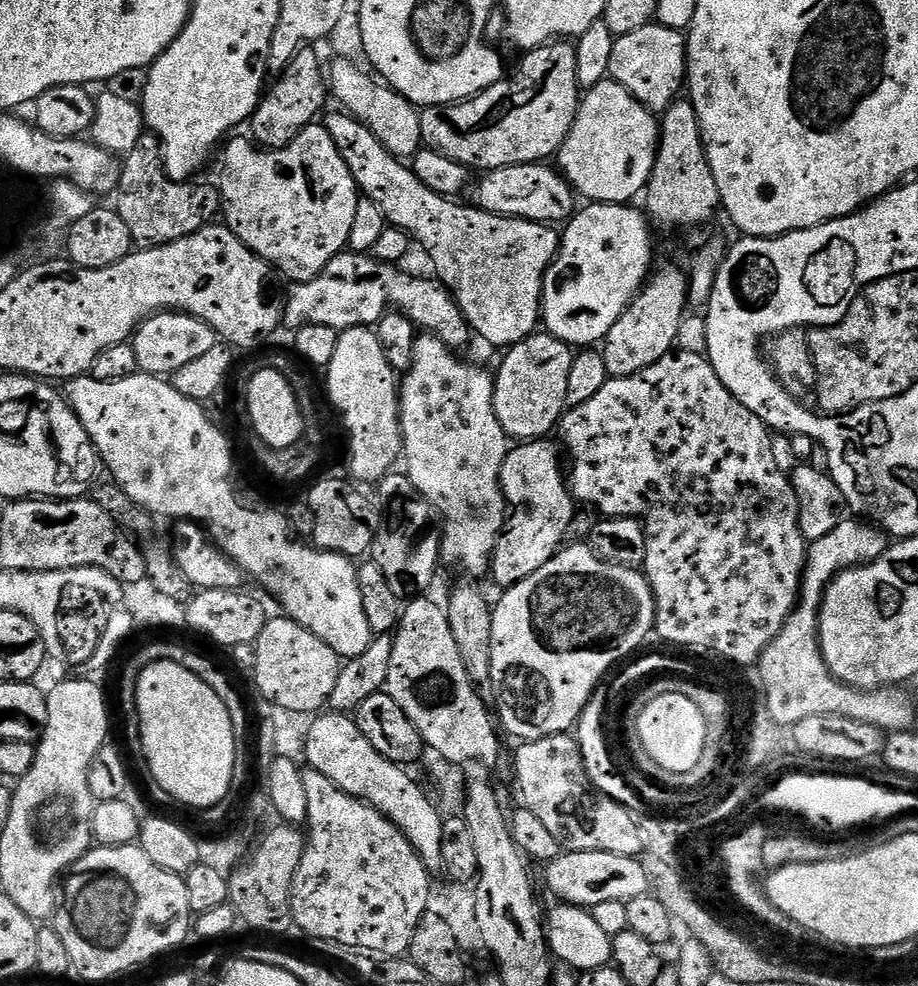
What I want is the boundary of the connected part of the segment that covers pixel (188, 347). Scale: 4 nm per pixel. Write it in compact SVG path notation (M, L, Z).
M157 312L148 317L136 330L130 343L134 346L134 354L138 354L138 369L147 376L171 378L182 366L202 358L202 354L214 350L218 342L216 331L206 322L184 312Z

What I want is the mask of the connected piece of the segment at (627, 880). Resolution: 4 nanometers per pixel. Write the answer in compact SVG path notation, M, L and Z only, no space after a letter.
M561 851L559 856L547 861L548 888L557 896L557 901L589 909L598 902L630 901L650 892L650 881L643 863L637 857L605 852Z

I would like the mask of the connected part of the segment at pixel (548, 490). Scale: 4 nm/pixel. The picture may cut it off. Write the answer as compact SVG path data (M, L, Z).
M541 438L513 447L502 468L500 489L504 491L506 531L496 544L490 576L504 590L530 578L534 570L542 570L542 566L546 566L546 562L550 562L569 539L568 527L577 505L566 479L565 465L564 468L560 465L561 449L557 445L556 449L550 441Z

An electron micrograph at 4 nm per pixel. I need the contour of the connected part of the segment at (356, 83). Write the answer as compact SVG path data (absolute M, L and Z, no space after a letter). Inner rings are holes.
M336 58L333 61L332 68L330 64L330 92L334 100L340 103L337 105L343 106L356 119L361 120L375 134L378 142L382 142L382 146L386 151L392 152L401 158L415 156L424 144L422 122L420 121L421 109L417 105L411 104L403 94L395 92L393 88L377 79L371 71L368 71L369 73L363 72L355 59Z

